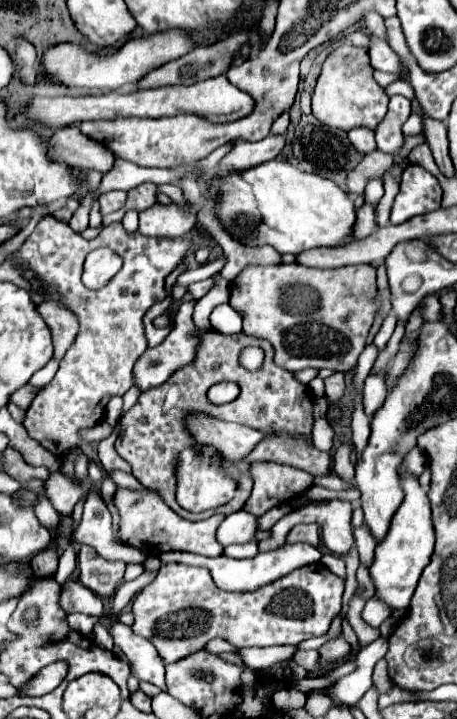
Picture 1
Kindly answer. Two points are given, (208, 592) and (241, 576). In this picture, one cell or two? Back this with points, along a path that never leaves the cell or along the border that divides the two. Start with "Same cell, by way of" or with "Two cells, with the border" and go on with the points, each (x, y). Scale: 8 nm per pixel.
Two cells, with the border (163, 564), (181, 563), (205, 567), (210, 571), (214, 583), (220, 589), (233, 592), (255, 591), (258, 587), (269, 585), (295, 569)

